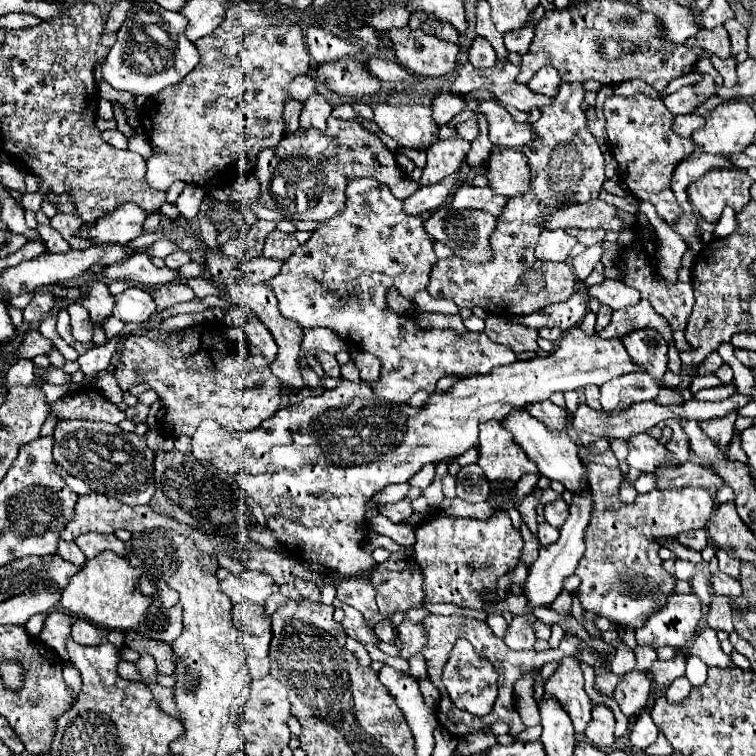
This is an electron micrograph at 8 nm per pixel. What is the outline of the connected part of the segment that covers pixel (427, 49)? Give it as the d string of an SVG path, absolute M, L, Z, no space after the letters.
M393 27L389 39L399 63L411 73L439 77L455 67L459 45L407 27Z

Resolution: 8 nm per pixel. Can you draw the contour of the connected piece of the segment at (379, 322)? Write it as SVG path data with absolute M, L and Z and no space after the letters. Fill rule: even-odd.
M349 179L345 187L345 207L339 211L339 215L323 221L311 233L309 241L299 245L283 263L281 271L269 279L269 285L275 291L279 311L285 319L299 323L303 329L327 327L343 341L379 357L381 377L373 385L375 395L385 401L407 403L415 391L423 389L429 393L435 389L443 375L485 375L493 367L509 365L517 359L509 347L493 343L485 333L481 333L481 339L461 339L453 335L453 331L421 329L411 313L395 313L387 307L387 293L391 289L405 299L413 299L417 291L427 289L429 273L437 263L433 245L435 239L425 231L423 219L405 215L405 211L401 211L401 201L391 195L389 187L377 183L375 179Z

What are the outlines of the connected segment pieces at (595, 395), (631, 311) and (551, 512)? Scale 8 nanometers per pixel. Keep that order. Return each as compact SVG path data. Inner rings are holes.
M587 385L583 389L583 395L585 395L585 403L597 411L601 411L601 405L599 405L599 387L593 387L593 385Z
M645 301L613 311L611 323L597 335L601 339L623 339L625 335L637 329L657 329L667 343L673 343L673 331L669 323L665 323L665 317L657 315L653 307L649 307L649 303Z
M555 501L555 503L545 505L545 519L553 527L561 527L561 523L565 523L567 515L569 515L569 511L567 511L567 503L565 501ZM559 503L563 503L563 505L559 505ZM557 507L561 507L561 509L557 509Z

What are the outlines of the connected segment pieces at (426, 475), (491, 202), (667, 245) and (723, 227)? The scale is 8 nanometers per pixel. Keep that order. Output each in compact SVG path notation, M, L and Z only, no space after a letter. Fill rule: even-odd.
M427 463L425 467L421 467L419 471L419 489L425 489L427 485L431 485L435 475L435 463Z
M459 187L455 197L453 197L453 207L455 209L483 209L483 211L489 211L491 215L499 217L505 203L509 199L503 197L503 195L497 195L491 187Z
M639 201L639 211L649 219L649 223L657 231L657 253L659 253L657 257L659 257L661 273L671 283L675 283L677 281L677 267L681 265L681 257L683 257L687 245L675 231L671 231L667 221L663 221L663 217L655 211L655 207L651 203Z
M727 207L727 209L723 211L723 215L721 215L721 219L719 219L719 225L717 225L717 229L713 231L713 235L715 235L715 237L727 237L729 233L733 233L733 231L737 229L737 225L739 225L737 213L735 213L731 207Z

